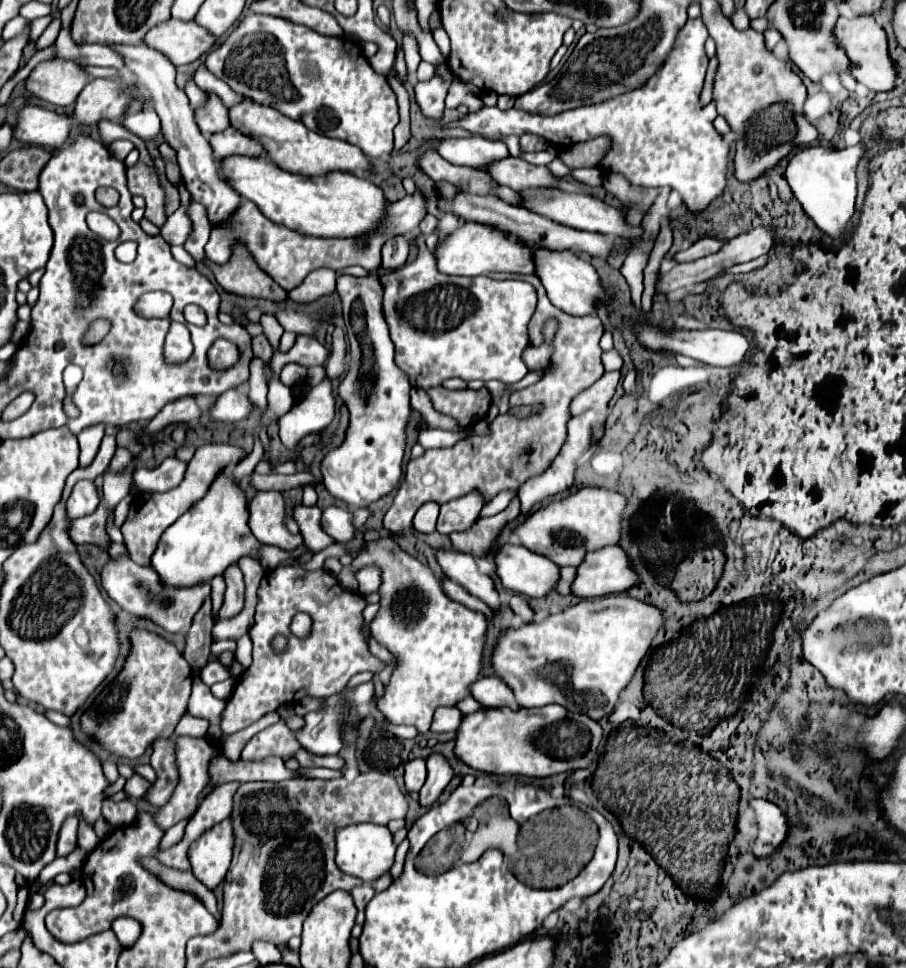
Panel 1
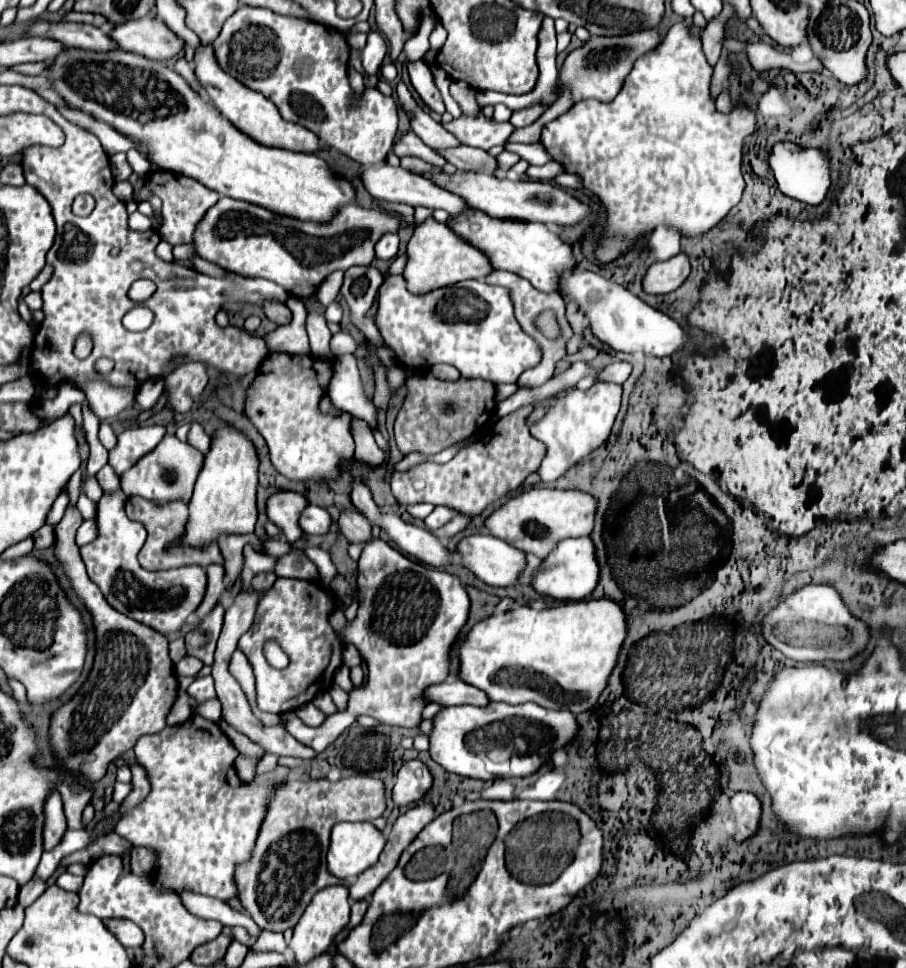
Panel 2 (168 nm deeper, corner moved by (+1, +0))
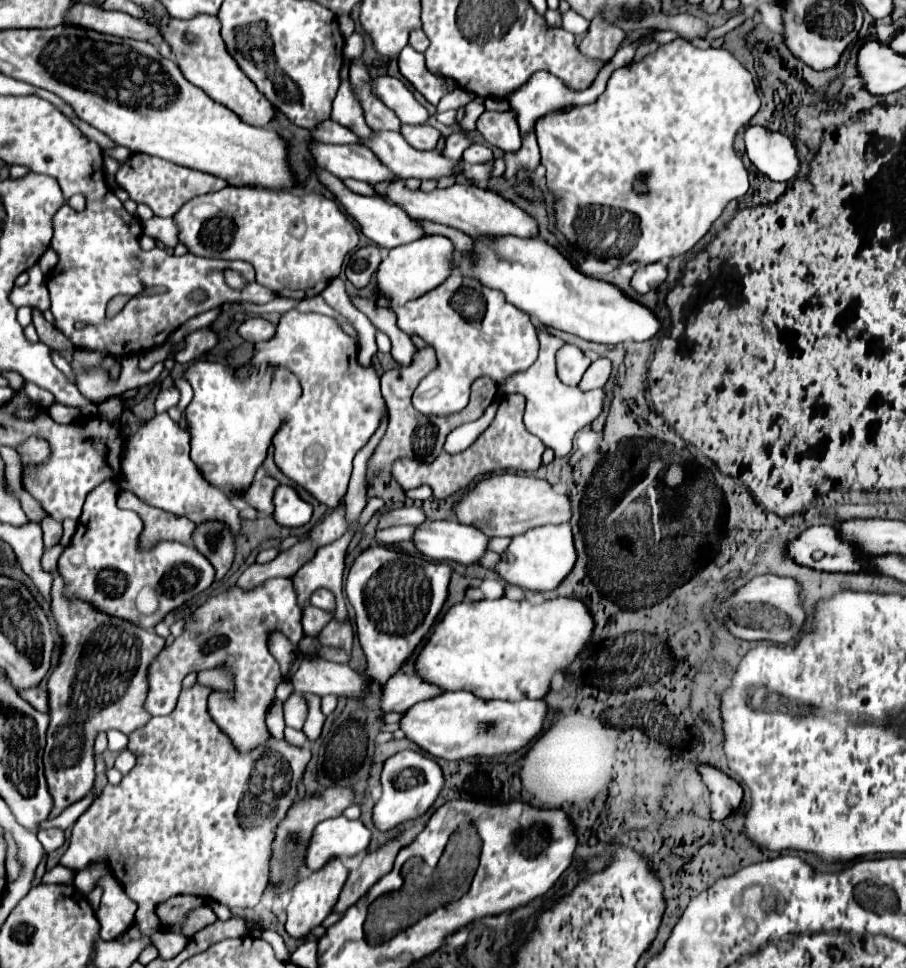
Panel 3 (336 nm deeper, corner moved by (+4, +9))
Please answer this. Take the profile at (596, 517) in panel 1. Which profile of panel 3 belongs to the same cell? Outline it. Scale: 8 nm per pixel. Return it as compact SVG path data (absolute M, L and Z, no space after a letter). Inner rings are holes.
M497 474L481 480L469 490L457 504L455 514L459 522L471 524L487 536L519 536L531 528L545 524L563 524L571 520L571 500L567 494L559 494L547 480L519 474Z

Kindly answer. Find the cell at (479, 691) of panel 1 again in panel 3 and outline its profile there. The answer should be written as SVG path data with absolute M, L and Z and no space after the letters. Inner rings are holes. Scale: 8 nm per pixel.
M397 674L383 688L383 710L385 712L407 712L413 704L443 694L443 690L419 674Z

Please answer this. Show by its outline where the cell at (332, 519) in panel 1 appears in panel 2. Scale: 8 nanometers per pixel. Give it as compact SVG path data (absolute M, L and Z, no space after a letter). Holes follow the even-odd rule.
M306 505L306 511L300 513L300 529L308 535L324 535L332 523L332 517L326 509L318 505Z

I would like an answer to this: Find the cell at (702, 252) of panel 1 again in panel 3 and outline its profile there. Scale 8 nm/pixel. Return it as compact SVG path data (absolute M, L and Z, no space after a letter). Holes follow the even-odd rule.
M659 262L659 264L645 264L645 266L639 266L635 276L631 278L631 286L639 292L639 294L645 294L649 290L655 290L659 288L667 278L667 264Z

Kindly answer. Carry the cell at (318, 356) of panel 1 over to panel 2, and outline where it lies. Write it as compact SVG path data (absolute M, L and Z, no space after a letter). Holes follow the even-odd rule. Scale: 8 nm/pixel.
M290 297L288 307L294 313L292 323L284 325L284 327L276 327L274 331L266 333L264 335L266 347L270 351L284 351L284 353L310 353L308 335L306 335L306 329L304 329L304 321L306 321L304 303Z

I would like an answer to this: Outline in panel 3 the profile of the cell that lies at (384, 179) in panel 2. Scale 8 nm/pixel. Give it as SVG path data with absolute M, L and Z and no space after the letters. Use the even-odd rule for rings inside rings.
M311 142L309 150L323 170L331 172L341 180L355 178L367 184L381 184L395 180L395 174L367 146L357 144L333 146Z

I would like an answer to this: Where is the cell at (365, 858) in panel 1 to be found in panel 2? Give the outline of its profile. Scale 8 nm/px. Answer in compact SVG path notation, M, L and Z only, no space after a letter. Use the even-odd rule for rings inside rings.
M338 823L330 835L328 873L354 879L378 861L384 845L386 837L370 823Z

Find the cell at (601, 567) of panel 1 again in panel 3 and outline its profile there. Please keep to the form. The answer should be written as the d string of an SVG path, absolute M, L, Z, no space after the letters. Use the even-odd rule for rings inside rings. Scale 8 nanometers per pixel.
M549 524L549 526L533 528L523 536L515 536L507 548L507 554L501 556L501 562L497 564L495 572L501 578L505 578L509 584L521 586L525 590L547 592L547 590L555 590L571 574L575 562L577 562L577 552L575 552L571 526Z

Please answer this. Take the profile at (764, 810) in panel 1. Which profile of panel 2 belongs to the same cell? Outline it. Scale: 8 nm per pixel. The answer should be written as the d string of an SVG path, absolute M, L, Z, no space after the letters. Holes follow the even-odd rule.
M746 791L734 793L730 797L730 807L736 821L734 839L744 841L752 837L758 829L758 815L760 815L760 801L756 799L756 795L746 793Z

